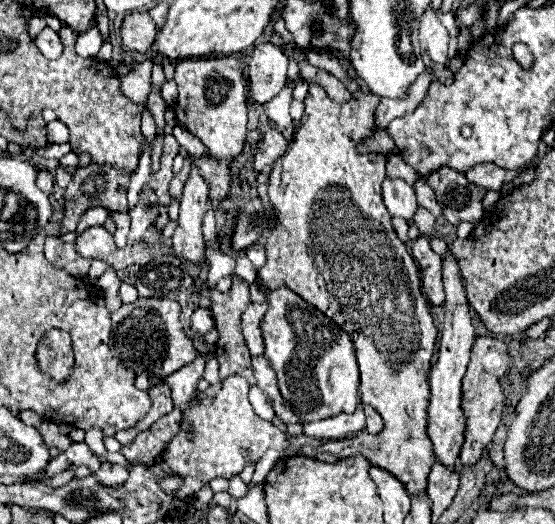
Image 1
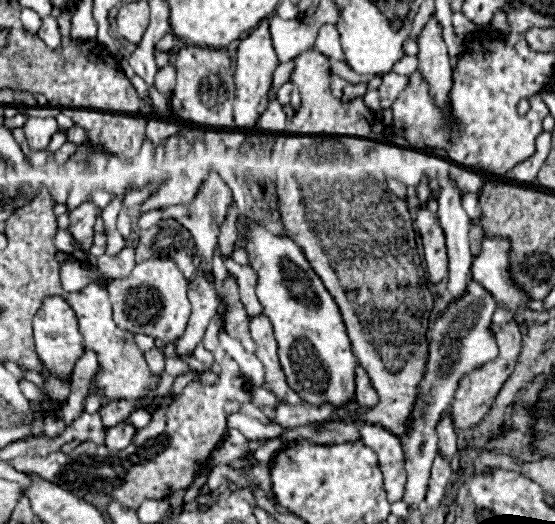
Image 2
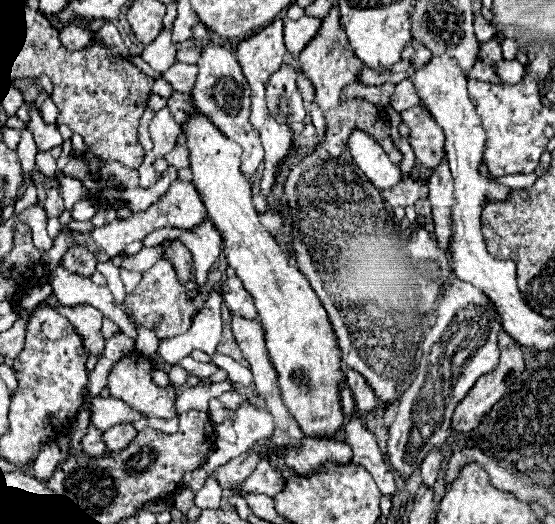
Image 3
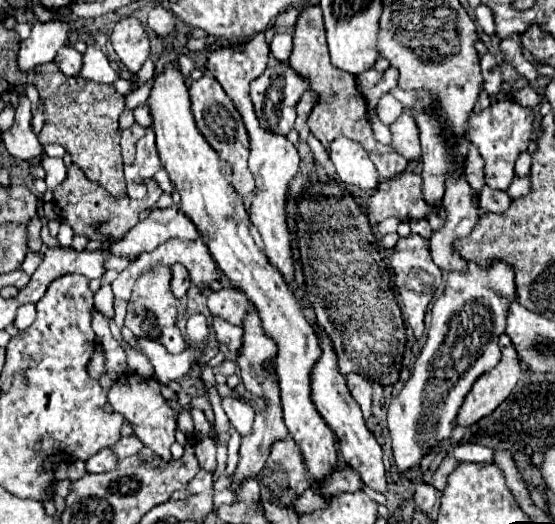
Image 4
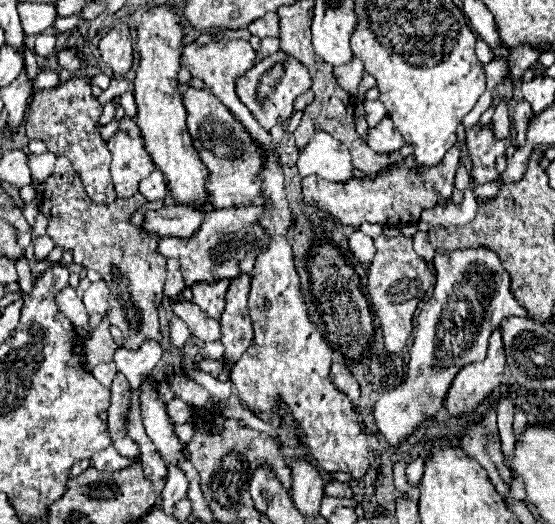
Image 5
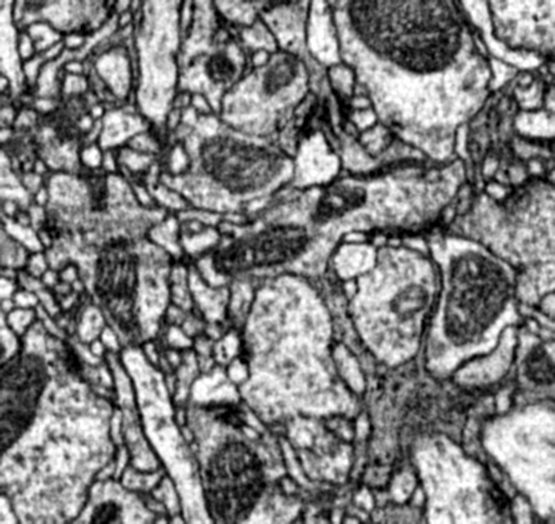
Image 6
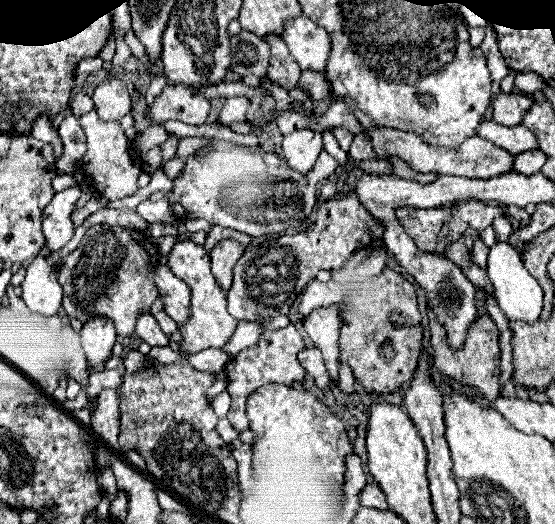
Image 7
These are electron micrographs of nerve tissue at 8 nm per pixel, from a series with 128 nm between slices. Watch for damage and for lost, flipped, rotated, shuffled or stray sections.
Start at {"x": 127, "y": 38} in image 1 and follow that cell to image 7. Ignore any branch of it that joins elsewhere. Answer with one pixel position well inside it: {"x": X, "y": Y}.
{"x": 112, "y": 98}

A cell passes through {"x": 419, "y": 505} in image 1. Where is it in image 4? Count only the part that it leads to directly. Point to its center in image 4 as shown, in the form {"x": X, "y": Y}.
{"x": 463, "y": 341}

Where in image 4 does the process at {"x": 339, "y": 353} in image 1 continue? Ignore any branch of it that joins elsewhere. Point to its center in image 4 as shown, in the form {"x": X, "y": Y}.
{"x": 198, "y": 173}

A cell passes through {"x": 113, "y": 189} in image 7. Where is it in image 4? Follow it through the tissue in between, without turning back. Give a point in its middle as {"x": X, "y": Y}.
{"x": 148, "y": 162}

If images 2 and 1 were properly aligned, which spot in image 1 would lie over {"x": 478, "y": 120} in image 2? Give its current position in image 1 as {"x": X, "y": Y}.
{"x": 481, "y": 131}

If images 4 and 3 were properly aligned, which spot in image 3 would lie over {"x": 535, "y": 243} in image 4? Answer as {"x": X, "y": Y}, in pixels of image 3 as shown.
{"x": 541, "y": 237}

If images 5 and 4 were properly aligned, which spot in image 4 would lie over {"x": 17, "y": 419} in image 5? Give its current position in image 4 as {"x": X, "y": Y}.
{"x": 29, "y": 419}

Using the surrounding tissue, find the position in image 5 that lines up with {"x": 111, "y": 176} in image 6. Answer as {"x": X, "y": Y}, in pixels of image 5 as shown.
{"x": 109, "y": 160}

